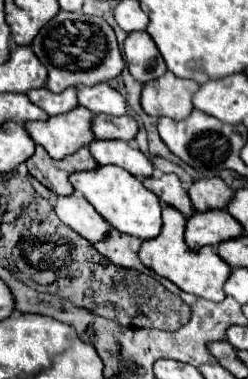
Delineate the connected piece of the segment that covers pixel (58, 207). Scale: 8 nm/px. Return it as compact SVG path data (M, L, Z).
M74 192L72 196L54 196L54 212L64 224L68 224L92 244L102 240L110 230L110 224L90 206L90 202L80 192Z

